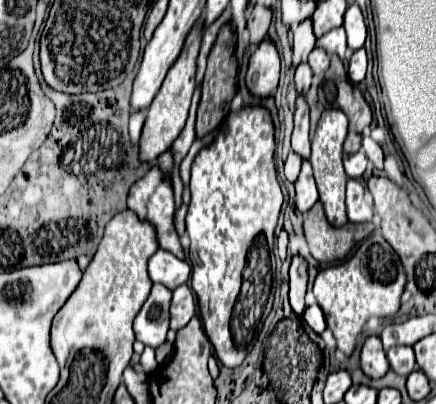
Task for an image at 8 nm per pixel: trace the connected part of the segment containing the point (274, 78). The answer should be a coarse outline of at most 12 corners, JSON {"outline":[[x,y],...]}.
{"outline":[[263,41],[245,77],[253,97],[271,97],[279,83],[279,55]]}

